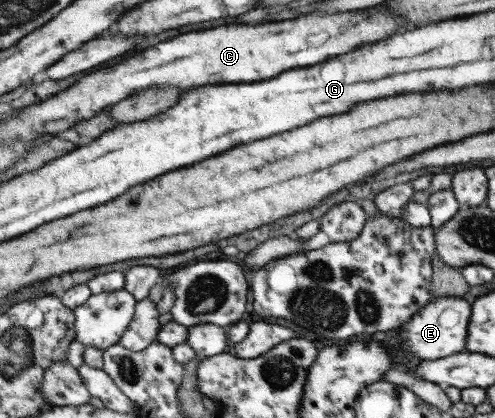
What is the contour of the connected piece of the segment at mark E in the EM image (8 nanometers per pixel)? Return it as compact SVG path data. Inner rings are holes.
M433 298L403 324L400 340L404 350L422 361L437 360L464 351L470 315L471 306L462 298Z

